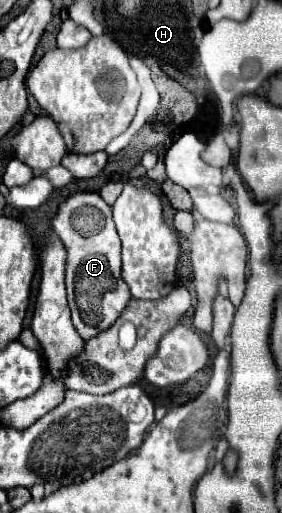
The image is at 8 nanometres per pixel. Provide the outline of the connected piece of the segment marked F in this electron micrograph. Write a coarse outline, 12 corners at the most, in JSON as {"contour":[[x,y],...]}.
{"contour":[[98,192],[58,206],[72,324],[84,340],[128,300],[120,238]]}

